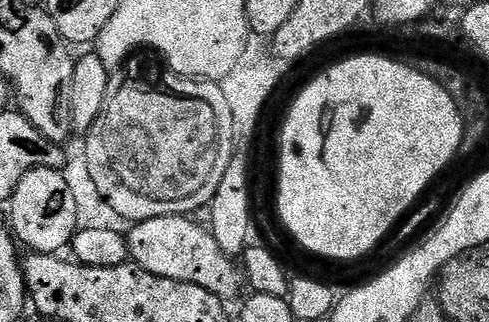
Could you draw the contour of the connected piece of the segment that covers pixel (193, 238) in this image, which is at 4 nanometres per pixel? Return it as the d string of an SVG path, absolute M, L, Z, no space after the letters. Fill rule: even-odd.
M170 214L160 218L147 218L143 222L134 223L125 237L130 261L145 268L145 272L205 288L224 300L230 300L238 292L239 282L241 286L241 270L236 259L221 252L210 229L194 217Z

